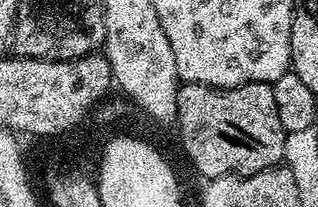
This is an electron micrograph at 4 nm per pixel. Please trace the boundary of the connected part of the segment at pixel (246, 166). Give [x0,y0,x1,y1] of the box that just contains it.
[176,83,285,176]

